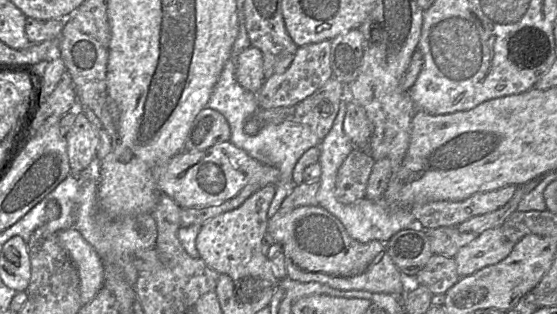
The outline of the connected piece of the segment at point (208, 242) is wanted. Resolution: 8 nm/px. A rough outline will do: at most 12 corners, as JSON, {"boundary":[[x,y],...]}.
{"boundary":[[276,186],[205,222],[199,258],[234,282],[279,280],[262,252]]}

